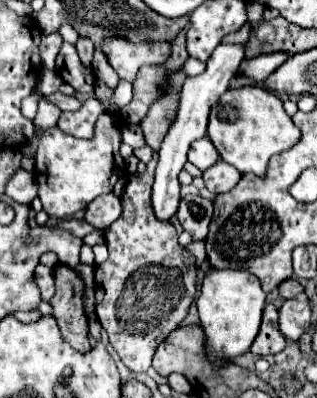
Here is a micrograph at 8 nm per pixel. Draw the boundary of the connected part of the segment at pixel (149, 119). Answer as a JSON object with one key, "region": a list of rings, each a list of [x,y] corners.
{"region":[[[174,94],[170,98],[162,96],[160,100],[152,102],[148,114],[140,120],[140,128],[144,132],[146,144],[154,148],[154,158],[146,164],[144,174],[130,174],[128,186],[122,196],[122,216],[104,230],[106,246],[110,250],[110,256],[104,264],[96,266],[96,316],[106,330],[110,344],[118,352],[120,360],[132,370],[132,372],[146,372],[152,366],[152,356],[160,342],[166,340],[166,336],[180,326],[184,316],[188,314],[188,308],[196,294],[196,266],[194,256],[178,244],[178,232],[170,222],[160,222],[152,212],[152,184],[154,184],[154,168],[156,168],[156,152],[160,148],[162,138],[168,130],[170,112],[176,106]]]}

